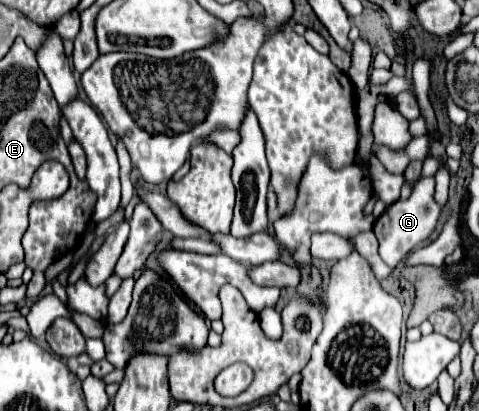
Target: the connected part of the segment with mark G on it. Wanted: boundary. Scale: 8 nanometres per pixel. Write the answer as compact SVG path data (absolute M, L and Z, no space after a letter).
M424 176L420 178L414 188L410 198L406 200L396 200L394 204L390 204L384 214L374 222L374 234L380 242L380 256L382 260L390 266L396 268L398 264L402 264L406 260L406 256L418 246L422 244L426 238L430 238L430 234L436 230L436 224L440 222L440 216L444 214L444 206L440 206L434 200L434 176Z

